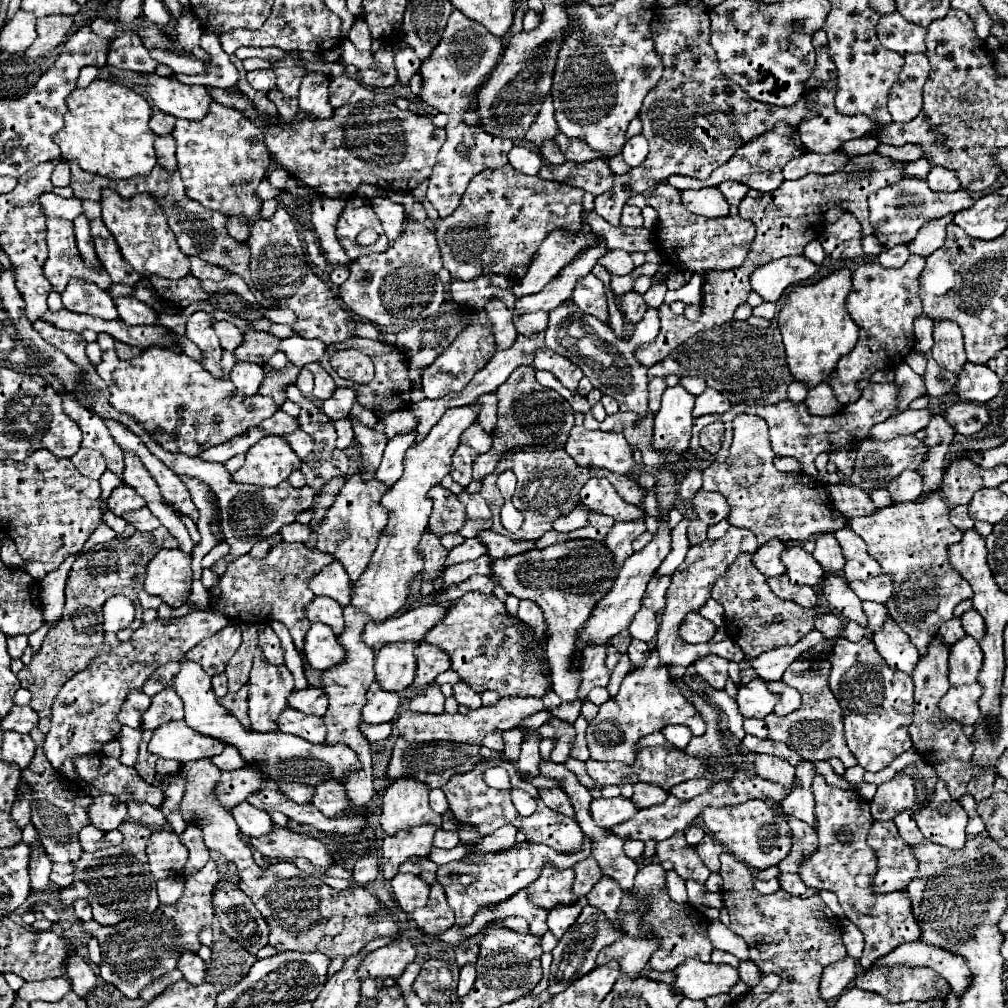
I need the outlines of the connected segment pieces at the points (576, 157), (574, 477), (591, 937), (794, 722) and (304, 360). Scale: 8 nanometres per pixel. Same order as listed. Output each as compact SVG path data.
M560 130L556 132L556 142L558 142L558 146L562 148L566 160L572 160L572 162L586 162L586 160L596 160L596 158L608 160L606 154L602 154L602 152L594 152L586 142L568 138L568 136L562 134Z
M564 448L560 450L554 450L554 452L532 452L532 450L514 450L510 454L506 454L498 468L486 476L482 480L484 488L482 488L482 496L486 496L486 502L492 504L492 532L498 532L498 534L504 534L504 536L512 536L512 532L504 530L502 524L500 524L500 508L504 504L504 498L500 496L498 488L496 488L496 478L500 472L506 472L506 470L512 470L518 478L518 486L516 486L516 492L512 496L512 504L524 514L524 524L522 528L514 534L514 540L538 540L544 536L544 532L552 530L552 522L568 512L572 512L576 508L576 504L580 504L580 496L578 492L582 490L582 486L590 480L590 478L608 478L612 482L612 486L616 488L616 492L620 494L620 498L624 498L628 504L640 504L646 490L640 488L640 484L628 476L618 476L614 472L608 472L608 470L598 470L598 468L582 468L578 466L572 456L568 456L568 452Z
M588 904L582 910L582 914L578 916L578 920L560 938L558 946L552 950L554 962L552 962L548 992L554 996L554 994L562 992L564 988L568 988L582 974L588 974L590 970L594 970L594 960L596 960L598 952L602 948L610 946L614 940L618 940L618 936L622 936L622 932L616 930L616 928L610 928L610 924L606 924L606 916L602 916L602 912L594 912L594 908L590 908L590 904Z
M810 658L804 662L792 662L784 672L782 682L786 682L788 686L794 686L802 694L802 704L796 712L788 714L788 716L779 717L771 713L764 720L770 730L770 738L784 742L788 748L796 750L802 758L816 762L816 760L828 760L828 758L836 756L844 762L846 768L856 766L858 760L848 750L846 740L844 740L842 708L840 708L838 700L834 698L832 690L828 688L828 676L830 676L828 660Z
M290 336L286 340L280 340L280 346L278 346L280 352L286 354L288 362L298 366L298 368L304 368L306 364L310 362L316 362L320 356L326 354L326 346L318 340L306 340L302 336Z

